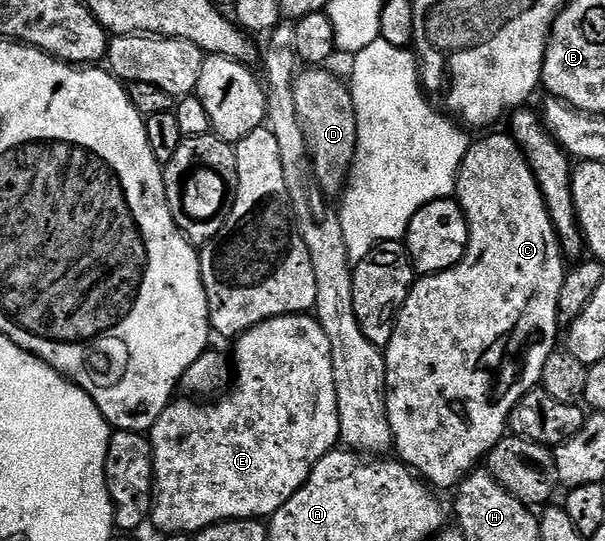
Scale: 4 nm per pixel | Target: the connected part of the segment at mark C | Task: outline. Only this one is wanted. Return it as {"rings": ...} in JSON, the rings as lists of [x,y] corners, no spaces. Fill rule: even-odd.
{"rings":[[[503,133],[503,135],[490,135],[487,139],[482,139],[471,146],[470,151],[466,155],[466,159],[463,161],[461,176],[461,191],[460,199],[463,204],[468,205],[470,203],[468,218],[470,221],[470,248],[466,250],[466,256],[456,264],[452,269],[447,271],[441,271],[438,275],[427,275],[425,277],[419,278],[415,282],[414,287],[410,291],[410,296],[408,301],[404,304],[401,311],[398,312],[398,317],[394,325],[394,336],[392,341],[384,349],[384,354],[386,356],[386,412],[388,413],[388,421],[392,425],[392,433],[394,434],[394,445],[393,450],[396,452],[397,458],[401,462],[405,463],[407,467],[413,469],[431,488],[439,489],[438,487],[450,487],[450,489],[457,488],[458,484],[466,478],[467,475],[471,474],[479,466],[478,463],[487,458],[490,452],[493,451],[495,445],[499,443],[508,435],[508,424],[511,422],[516,405],[519,403],[524,396],[528,394],[529,391],[535,390],[542,382],[542,374],[544,373],[544,365],[548,365],[548,357],[552,357],[556,348],[560,343],[560,335],[558,339],[558,322],[560,322],[560,316],[558,314],[558,306],[560,305],[560,293],[564,289],[564,281],[568,274],[568,263],[562,254],[562,245],[559,240],[556,229],[552,225],[552,217],[548,211],[548,205],[544,197],[542,196],[542,190],[532,169],[530,168],[530,162],[526,160],[526,155],[523,153],[519,147],[518,142],[514,140],[509,134]]]}

